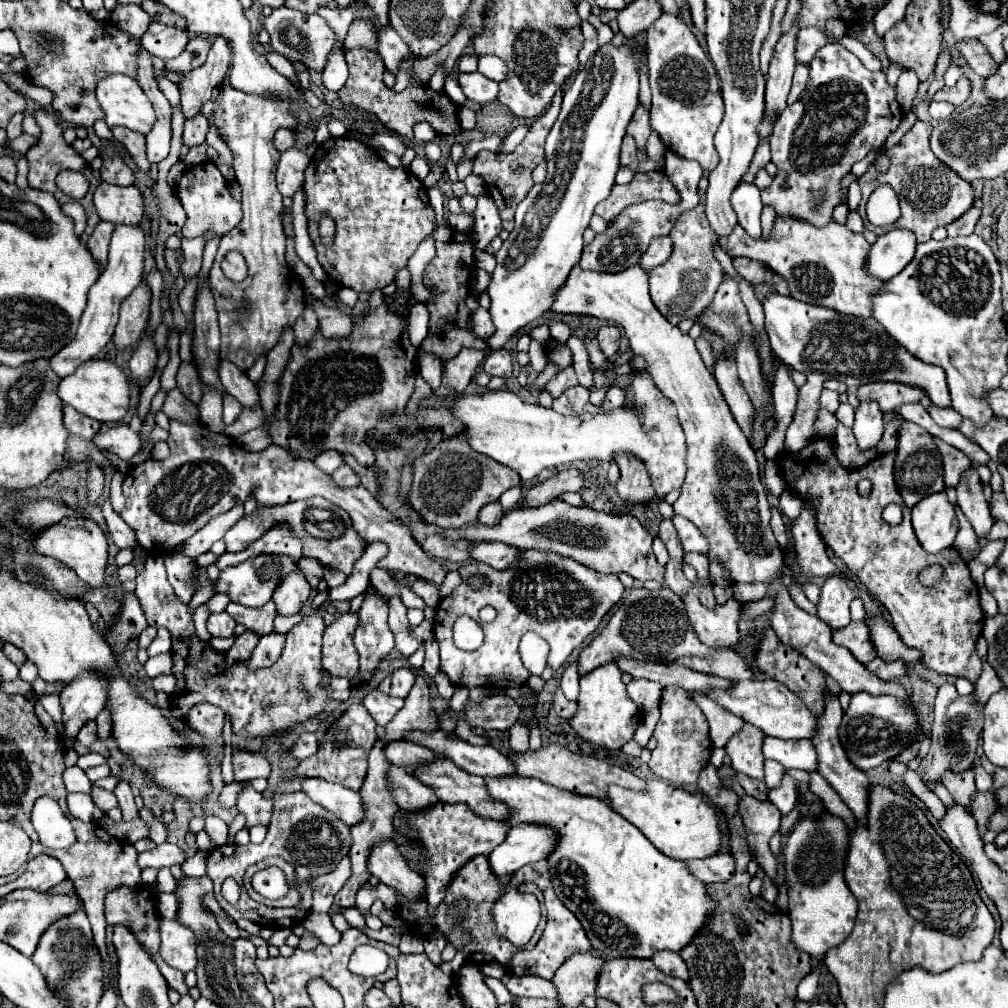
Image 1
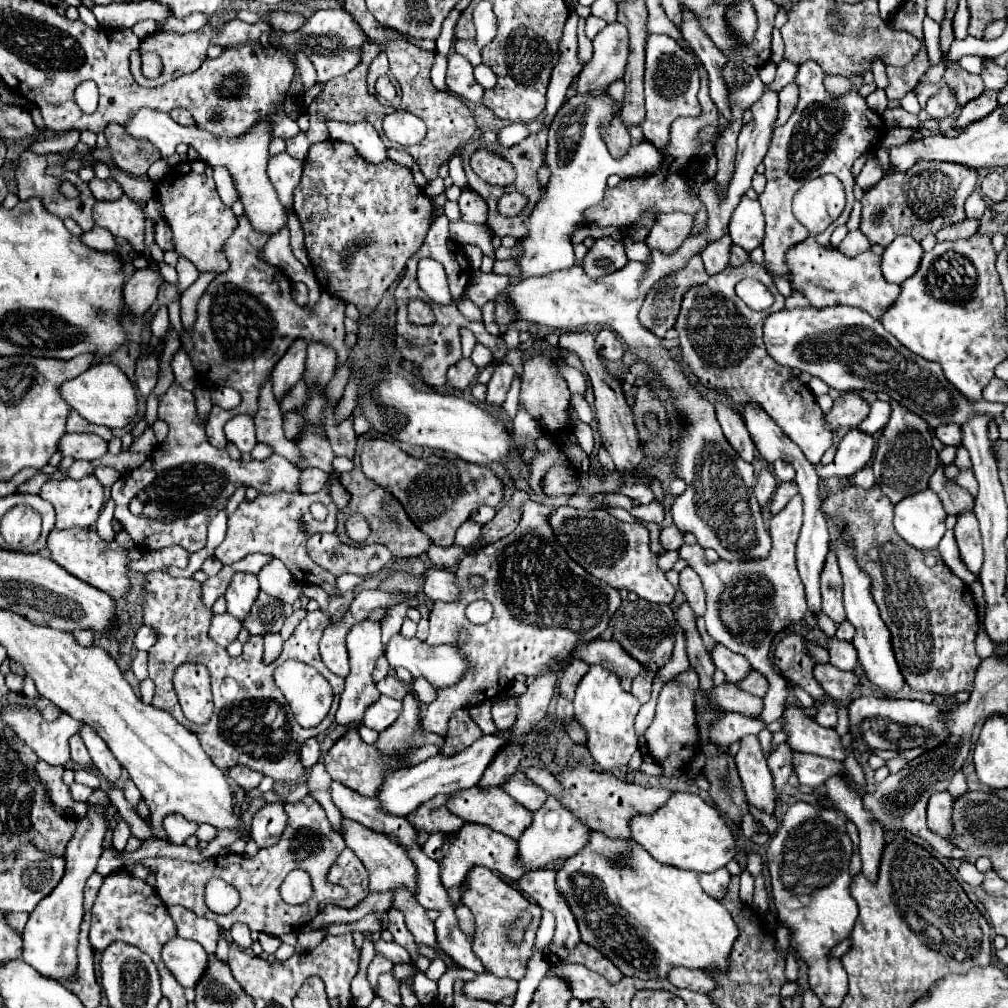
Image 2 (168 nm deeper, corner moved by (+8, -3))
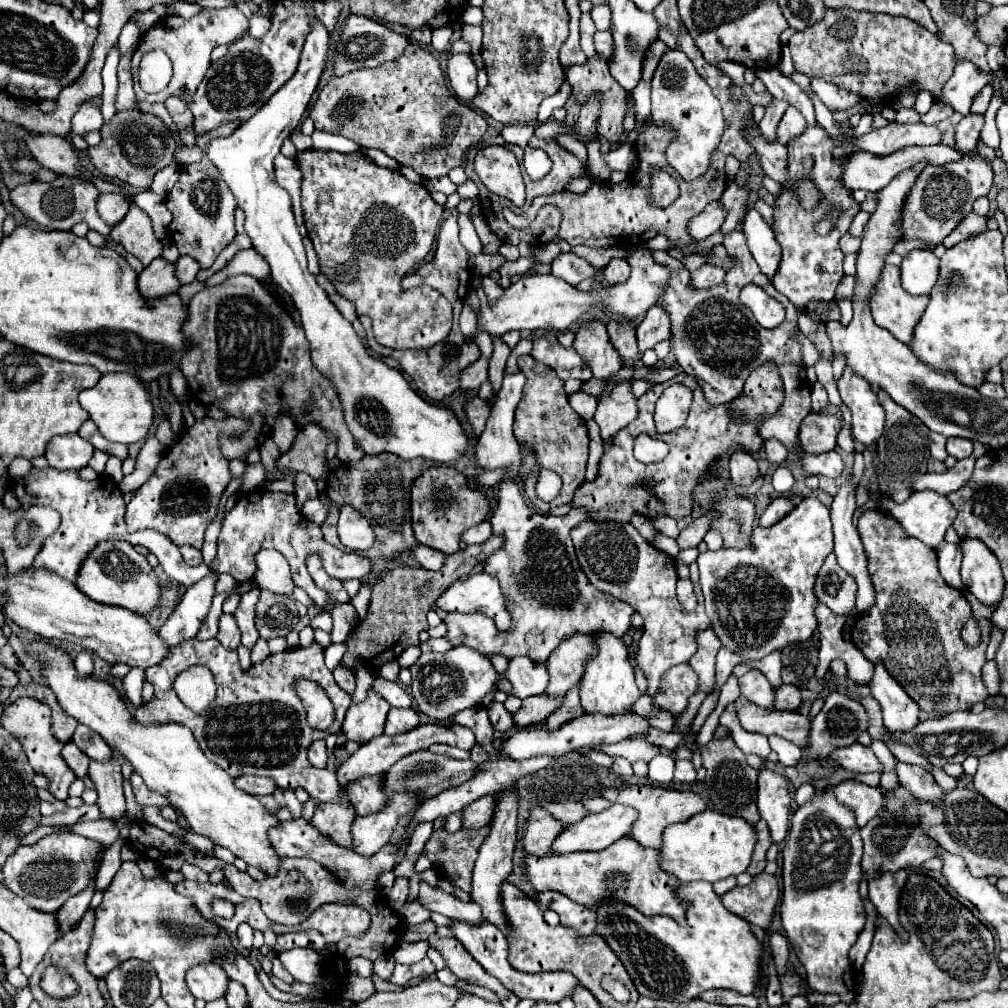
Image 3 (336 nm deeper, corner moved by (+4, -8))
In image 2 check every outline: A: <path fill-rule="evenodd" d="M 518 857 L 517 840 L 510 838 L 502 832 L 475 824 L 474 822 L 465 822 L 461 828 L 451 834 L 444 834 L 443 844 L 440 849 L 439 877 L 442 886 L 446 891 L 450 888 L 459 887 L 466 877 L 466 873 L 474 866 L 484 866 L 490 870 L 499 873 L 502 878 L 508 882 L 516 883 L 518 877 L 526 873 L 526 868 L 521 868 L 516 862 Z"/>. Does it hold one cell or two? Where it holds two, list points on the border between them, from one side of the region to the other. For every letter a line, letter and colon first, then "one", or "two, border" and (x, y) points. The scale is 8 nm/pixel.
A: one

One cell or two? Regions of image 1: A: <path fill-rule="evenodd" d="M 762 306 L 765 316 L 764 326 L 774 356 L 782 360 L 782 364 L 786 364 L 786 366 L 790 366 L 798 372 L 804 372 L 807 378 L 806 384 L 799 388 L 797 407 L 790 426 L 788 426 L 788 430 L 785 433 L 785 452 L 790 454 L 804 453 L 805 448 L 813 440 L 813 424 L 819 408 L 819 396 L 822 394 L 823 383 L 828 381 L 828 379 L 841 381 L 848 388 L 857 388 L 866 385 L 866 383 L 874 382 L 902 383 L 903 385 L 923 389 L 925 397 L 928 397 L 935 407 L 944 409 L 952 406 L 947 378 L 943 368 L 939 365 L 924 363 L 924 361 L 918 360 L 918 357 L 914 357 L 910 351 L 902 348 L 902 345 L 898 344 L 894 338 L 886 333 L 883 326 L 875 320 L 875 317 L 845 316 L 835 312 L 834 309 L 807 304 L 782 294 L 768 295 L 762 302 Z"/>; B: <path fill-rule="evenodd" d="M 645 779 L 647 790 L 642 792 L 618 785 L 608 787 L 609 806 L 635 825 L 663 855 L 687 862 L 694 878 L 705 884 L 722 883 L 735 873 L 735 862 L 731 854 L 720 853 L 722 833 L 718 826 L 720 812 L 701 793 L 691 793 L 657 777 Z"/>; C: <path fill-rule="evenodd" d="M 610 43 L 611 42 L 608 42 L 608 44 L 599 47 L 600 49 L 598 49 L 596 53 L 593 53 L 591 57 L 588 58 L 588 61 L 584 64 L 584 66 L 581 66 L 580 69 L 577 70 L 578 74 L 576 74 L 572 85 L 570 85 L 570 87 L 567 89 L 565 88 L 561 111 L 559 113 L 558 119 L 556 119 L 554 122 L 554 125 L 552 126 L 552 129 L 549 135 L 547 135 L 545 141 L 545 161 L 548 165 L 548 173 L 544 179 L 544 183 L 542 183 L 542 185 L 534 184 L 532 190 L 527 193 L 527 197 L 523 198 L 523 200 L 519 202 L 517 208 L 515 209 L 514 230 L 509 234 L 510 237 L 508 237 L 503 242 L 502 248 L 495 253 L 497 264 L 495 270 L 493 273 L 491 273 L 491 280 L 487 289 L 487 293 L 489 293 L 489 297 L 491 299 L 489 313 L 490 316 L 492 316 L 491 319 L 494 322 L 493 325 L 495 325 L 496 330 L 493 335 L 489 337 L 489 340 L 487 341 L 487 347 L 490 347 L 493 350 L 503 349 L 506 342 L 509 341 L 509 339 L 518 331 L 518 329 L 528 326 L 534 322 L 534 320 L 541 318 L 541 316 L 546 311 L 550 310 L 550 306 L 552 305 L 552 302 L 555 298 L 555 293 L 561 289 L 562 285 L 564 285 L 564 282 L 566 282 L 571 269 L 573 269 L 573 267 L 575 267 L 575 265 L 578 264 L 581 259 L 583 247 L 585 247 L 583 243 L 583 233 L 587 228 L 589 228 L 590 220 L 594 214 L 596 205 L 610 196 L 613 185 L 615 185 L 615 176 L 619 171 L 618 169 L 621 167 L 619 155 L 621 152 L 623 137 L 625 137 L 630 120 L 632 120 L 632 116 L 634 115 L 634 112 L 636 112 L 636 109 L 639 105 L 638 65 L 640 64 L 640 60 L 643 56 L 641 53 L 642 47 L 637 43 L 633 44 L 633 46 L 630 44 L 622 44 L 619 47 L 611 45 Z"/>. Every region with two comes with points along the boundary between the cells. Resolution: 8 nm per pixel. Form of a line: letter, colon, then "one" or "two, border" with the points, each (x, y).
A: one
B: two, border (718, 852), (705, 858), (692, 858), (687, 862)
C: one

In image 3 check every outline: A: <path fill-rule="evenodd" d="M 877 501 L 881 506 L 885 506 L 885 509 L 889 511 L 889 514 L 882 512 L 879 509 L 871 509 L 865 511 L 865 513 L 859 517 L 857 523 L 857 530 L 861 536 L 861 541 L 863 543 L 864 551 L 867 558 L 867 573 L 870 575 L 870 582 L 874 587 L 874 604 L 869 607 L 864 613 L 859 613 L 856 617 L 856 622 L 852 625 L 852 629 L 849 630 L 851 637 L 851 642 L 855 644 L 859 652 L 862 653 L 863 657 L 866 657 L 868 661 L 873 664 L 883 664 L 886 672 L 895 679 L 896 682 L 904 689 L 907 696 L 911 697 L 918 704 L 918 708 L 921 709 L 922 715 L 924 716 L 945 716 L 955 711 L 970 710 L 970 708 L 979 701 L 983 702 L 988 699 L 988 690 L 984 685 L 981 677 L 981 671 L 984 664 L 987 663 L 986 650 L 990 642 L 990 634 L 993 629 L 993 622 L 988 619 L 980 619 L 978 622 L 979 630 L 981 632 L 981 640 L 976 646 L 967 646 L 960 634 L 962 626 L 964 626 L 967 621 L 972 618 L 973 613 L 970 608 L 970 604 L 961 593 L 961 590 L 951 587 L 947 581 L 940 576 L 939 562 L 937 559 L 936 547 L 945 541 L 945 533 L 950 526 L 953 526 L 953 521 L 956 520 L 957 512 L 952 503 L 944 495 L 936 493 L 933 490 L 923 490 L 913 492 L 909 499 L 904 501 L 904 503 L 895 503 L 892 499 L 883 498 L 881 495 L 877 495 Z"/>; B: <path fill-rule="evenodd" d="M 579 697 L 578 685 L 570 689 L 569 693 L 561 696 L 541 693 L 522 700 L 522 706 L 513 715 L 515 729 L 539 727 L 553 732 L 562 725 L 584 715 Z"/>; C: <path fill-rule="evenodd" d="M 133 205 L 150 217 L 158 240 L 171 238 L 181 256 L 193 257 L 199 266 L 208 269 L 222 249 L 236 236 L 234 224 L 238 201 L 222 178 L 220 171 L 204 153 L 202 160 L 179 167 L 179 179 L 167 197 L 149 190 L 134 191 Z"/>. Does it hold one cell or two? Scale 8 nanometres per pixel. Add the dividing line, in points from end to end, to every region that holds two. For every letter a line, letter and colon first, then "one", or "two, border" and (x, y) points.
A: two, border (889, 514), (911, 536), (916, 537), (935, 549)
B: two, border (565, 695), (559, 707), (544, 722)
C: two, border (166, 197), (164, 199), (165, 204), (172, 216), (167, 227), (168, 236)

